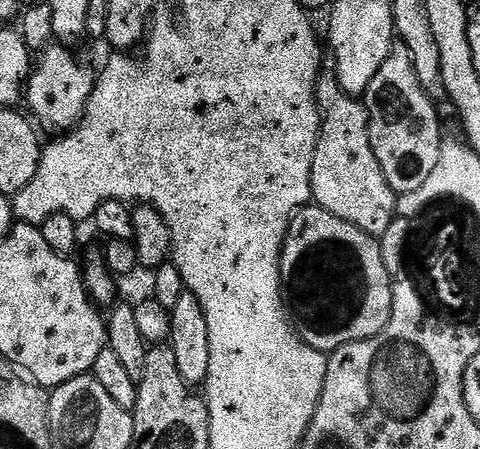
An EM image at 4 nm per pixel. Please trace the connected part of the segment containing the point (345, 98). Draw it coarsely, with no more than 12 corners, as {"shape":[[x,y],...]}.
{"shape":[[315,86],[312,201],[382,238],[397,193],[369,146],[364,101]]}

